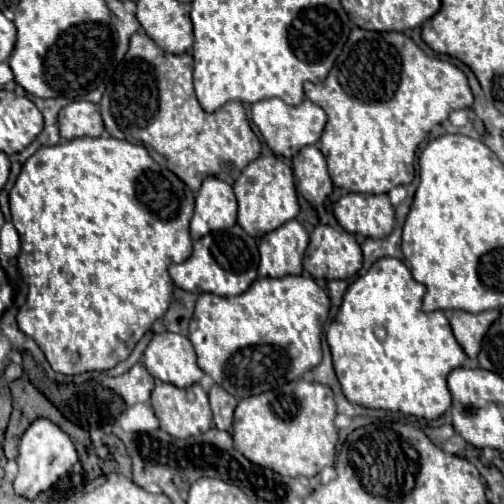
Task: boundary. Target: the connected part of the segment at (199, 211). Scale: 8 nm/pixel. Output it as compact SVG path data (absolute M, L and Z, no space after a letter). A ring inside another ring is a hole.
M206 178L195 199L194 214L190 221L193 241L236 224L238 204L230 184L218 178Z

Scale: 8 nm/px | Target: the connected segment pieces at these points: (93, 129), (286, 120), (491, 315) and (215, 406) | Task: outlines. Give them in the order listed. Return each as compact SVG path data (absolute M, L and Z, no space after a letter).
M83 98L71 101L60 110L58 124L60 136L64 140L74 140L82 136L100 136L104 132L100 107Z
M270 98L270 100L260 100L252 104L252 120L262 132L268 148L274 154L290 160L294 154L300 152L300 148L308 144L316 144L320 140L324 126L326 126L326 112L310 100L304 100L298 106L288 106L280 98Z
M464 310L448 312L454 336L456 336L458 344L462 346L462 350L468 354L468 358L476 360L480 346L482 346L482 338L498 316L500 316L500 310L498 312L488 310L488 312L480 312L480 314L470 314Z
M212 386L210 390L210 406L214 414L214 424L218 430L230 430L232 428L232 414L238 400L230 396L222 386Z

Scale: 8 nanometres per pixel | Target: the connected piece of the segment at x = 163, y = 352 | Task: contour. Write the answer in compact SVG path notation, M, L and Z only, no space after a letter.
M174 332L154 334L144 352L144 366L154 378L178 388L188 388L204 376L196 364L192 342Z

